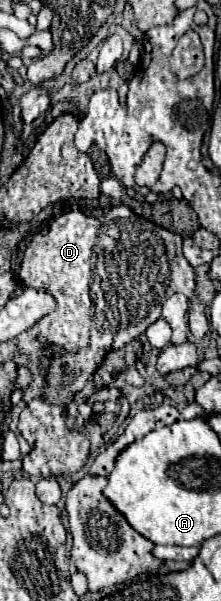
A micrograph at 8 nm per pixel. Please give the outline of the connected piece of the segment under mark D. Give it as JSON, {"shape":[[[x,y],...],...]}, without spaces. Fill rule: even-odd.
{"shape":[[[119,205],[101,219],[87,217],[77,209],[57,215],[51,221],[47,234],[36,233],[31,237],[23,253],[17,277],[25,287],[43,289],[55,297],[55,309],[37,323],[37,341],[43,345],[43,353],[49,353],[41,363],[45,371],[45,395],[33,399],[21,411],[17,425],[21,437],[25,437],[33,445],[31,453],[27,455],[29,459],[23,459],[23,471],[33,477],[71,475],[87,463],[89,439],[85,433],[67,429],[63,409],[71,403],[75,393],[79,393],[87,385],[89,377],[97,371],[109,351],[121,349],[123,345],[131,343],[161,317],[161,307],[167,297],[177,291],[185,293],[189,299],[191,295],[195,295],[195,273],[181,253],[179,235],[135,215],[129,207]]]}

